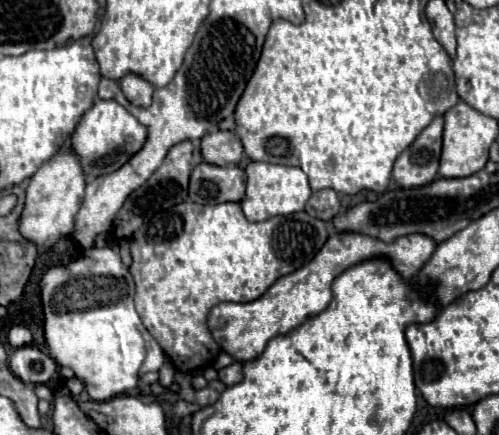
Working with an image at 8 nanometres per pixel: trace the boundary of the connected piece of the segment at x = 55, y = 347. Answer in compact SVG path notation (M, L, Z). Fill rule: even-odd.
M90 248L68 266L50 268L40 288L50 356L60 366L72 368L96 402L134 390L146 360L146 340L134 308L136 284L120 254L112 248Z

